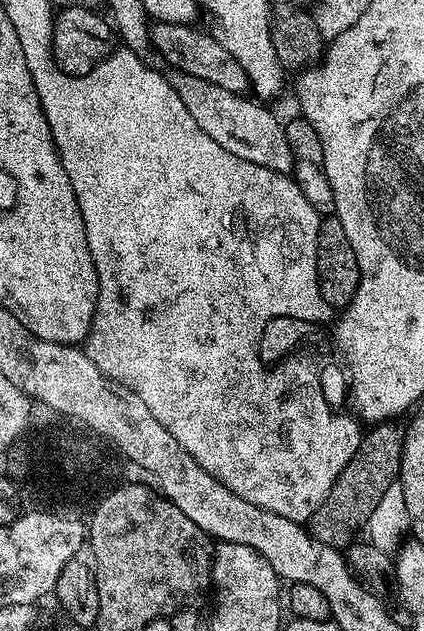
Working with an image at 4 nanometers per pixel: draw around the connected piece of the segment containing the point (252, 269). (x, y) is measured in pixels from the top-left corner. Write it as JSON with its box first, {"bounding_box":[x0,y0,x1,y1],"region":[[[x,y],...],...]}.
{"bounding_box":[20,20,363,525],"region":[[[25,20],[25,24],[21,24],[20,36],[25,36],[23,48],[29,48],[28,60],[33,60],[32,72],[37,72],[35,90],[39,94],[39,102],[43,106],[45,117],[51,126],[53,141],[63,162],[63,170],[67,170],[67,178],[71,178],[71,186],[77,195],[77,201],[85,223],[87,246],[91,250],[91,258],[95,262],[97,277],[101,283],[101,293],[97,299],[97,305],[101,308],[101,366],[99,370],[103,370],[103,374],[107,374],[107,378],[111,378],[115,382],[127,386],[127,390],[139,394],[139,398],[143,398],[147,410],[151,410],[151,414],[155,414],[155,418],[171,433],[175,442],[179,442],[179,446],[183,446],[183,450],[187,450],[187,454],[191,454],[195,458],[195,462],[199,462],[199,466],[203,466],[203,470],[207,470],[223,486],[227,486],[232,492],[239,494],[239,498],[243,498],[263,510],[271,510],[271,514],[279,514],[299,525],[312,521],[313,514],[319,510],[319,506],[323,506],[327,494],[331,494],[331,490],[335,486],[339,474],[343,474],[347,462],[351,462],[353,455],[361,449],[361,437],[363,435],[362,425],[352,415],[350,415],[351,417],[338,416],[333,410],[322,386],[322,378],[325,374],[327,362],[311,349],[316,346],[315,339],[322,336],[324,328],[329,327],[330,329],[335,322],[335,310],[323,298],[321,279],[317,277],[317,243],[319,242],[319,226],[323,218],[317,213],[315,206],[311,206],[311,202],[307,202],[307,198],[303,198],[303,190],[288,175],[273,172],[270,168],[264,168],[258,164],[252,164],[243,158],[232,156],[227,150],[223,150],[223,146],[219,146],[219,142],[215,142],[215,138],[211,138],[211,134],[204,132],[199,126],[199,122],[195,122],[195,118],[191,118],[191,110],[187,110],[183,98],[179,98],[179,94],[173,89],[172,83],[168,79],[164,80],[155,69],[148,68],[144,59],[117,60],[118,58],[110,58],[96,64],[86,76],[68,76],[66,72],[57,67],[57,62],[53,59],[53,56],[37,56],[37,20],[33,20],[33,24],[29,24],[29,20]]]}

